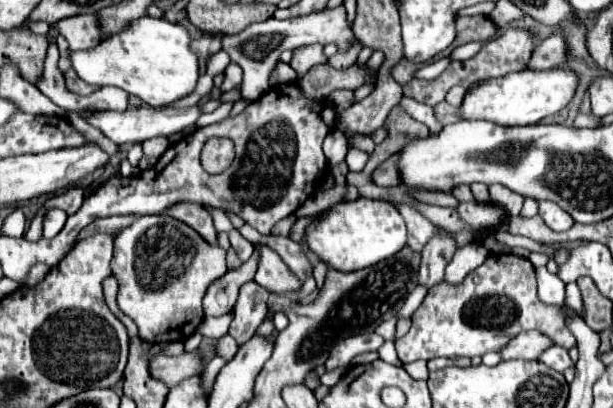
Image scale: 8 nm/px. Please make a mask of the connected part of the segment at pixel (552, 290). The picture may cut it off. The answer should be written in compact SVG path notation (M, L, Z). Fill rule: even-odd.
M545 266L537 268L535 274L537 274L537 296L539 296L539 300L547 306L567 310L565 284L555 274L551 274Z

